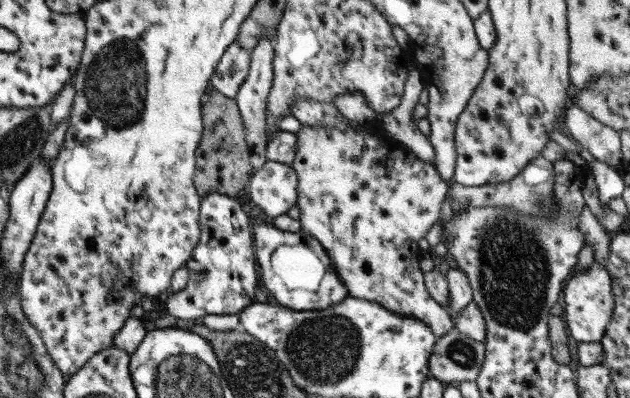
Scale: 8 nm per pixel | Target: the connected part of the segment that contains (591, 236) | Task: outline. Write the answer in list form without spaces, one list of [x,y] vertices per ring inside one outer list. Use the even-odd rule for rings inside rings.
[[[584,205],[582,213],[578,214],[578,231],[583,235],[584,243],[592,246],[594,262],[606,267],[606,256],[608,256],[611,238],[588,210],[588,206]]]

